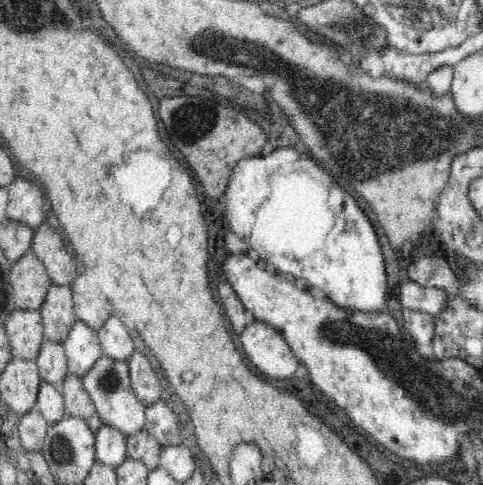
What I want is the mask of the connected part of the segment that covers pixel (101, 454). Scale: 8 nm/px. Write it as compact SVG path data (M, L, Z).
M102 424L94 437L97 461L116 469L127 459L126 437L119 429Z

